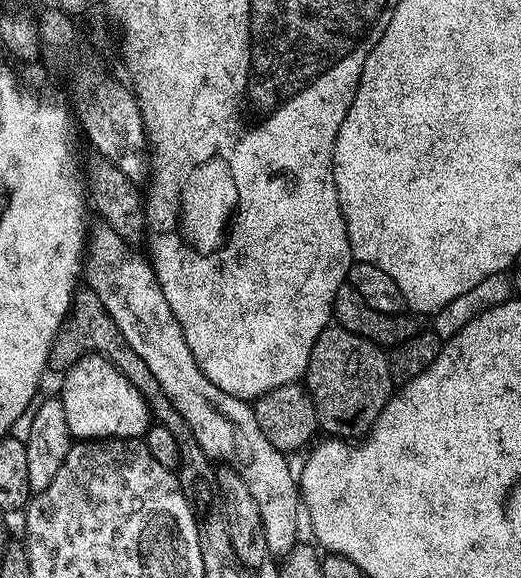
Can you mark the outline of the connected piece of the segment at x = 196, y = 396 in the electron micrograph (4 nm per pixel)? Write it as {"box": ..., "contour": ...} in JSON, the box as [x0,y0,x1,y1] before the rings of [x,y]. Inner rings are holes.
{"box":[85,226,301,558],"contour":[[[99,226],[96,232],[94,229],[89,246],[89,261],[85,266],[86,287],[97,294],[101,306],[105,306],[117,330],[121,330],[133,354],[137,354],[137,358],[141,358],[141,362],[149,366],[153,378],[157,378],[157,386],[161,386],[165,398],[169,398],[177,414],[181,414],[181,418],[195,435],[195,441],[199,443],[201,450],[205,450],[205,454],[210,456],[212,461],[222,462],[226,467],[237,470],[241,478],[245,478],[245,486],[249,486],[249,494],[253,494],[253,499],[257,501],[257,510],[261,510],[268,553],[275,555],[276,552],[276,557],[279,558],[286,556],[287,551],[300,539],[299,516],[301,520],[301,489],[289,474],[286,455],[279,452],[277,446],[273,446],[273,442],[265,438],[265,434],[261,434],[261,426],[257,426],[255,409],[248,401],[238,400],[233,394],[225,394],[225,390],[213,386],[213,382],[205,378],[201,366],[197,366],[197,358],[193,358],[193,350],[189,350],[189,342],[185,342],[181,322],[177,322],[173,310],[169,310],[169,302],[165,302],[165,294],[150,263],[131,252],[134,251],[111,228]]]}

